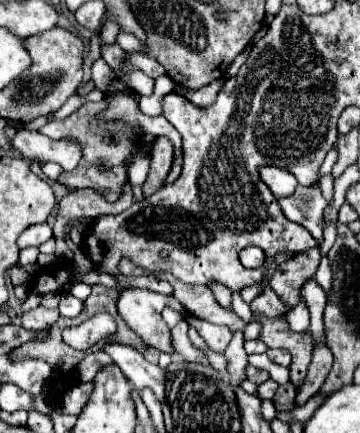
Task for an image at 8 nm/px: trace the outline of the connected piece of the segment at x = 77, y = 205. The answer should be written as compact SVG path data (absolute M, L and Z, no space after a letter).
M123 183L121 197L115 203L109 203L99 191L93 189L81 189L81 191L69 191L57 205L55 209L55 222L53 226L53 236L64 239L66 226L70 221L79 219L95 219L99 215L117 215L129 207L129 197L131 197L131 183Z

